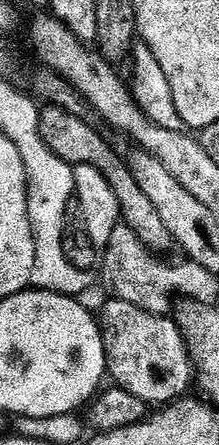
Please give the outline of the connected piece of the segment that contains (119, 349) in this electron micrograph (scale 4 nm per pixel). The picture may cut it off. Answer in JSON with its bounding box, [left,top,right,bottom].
[101,300,197,404]

